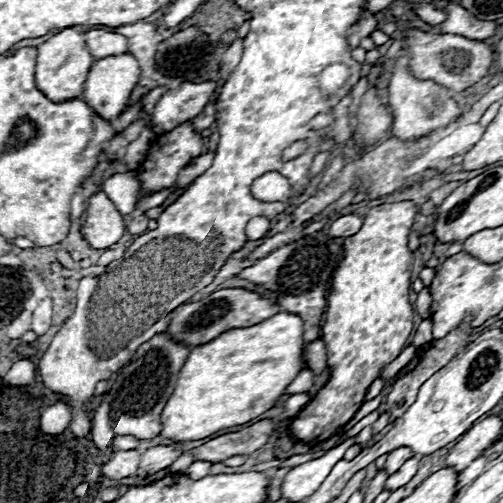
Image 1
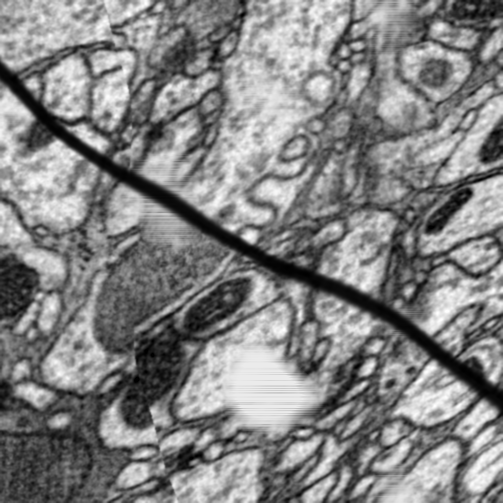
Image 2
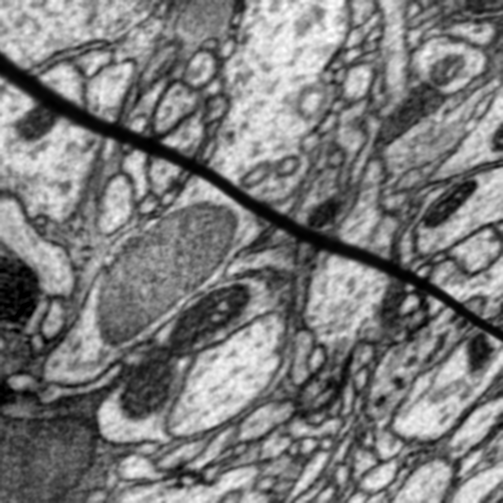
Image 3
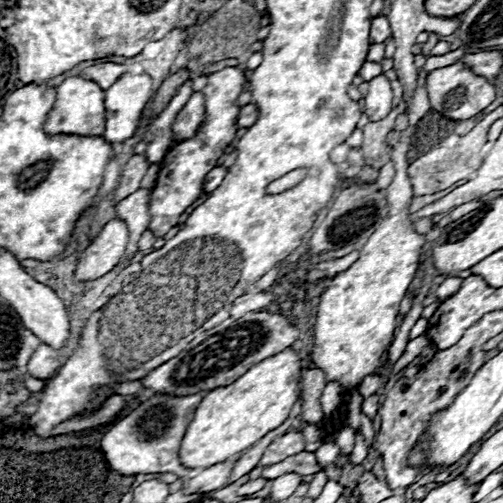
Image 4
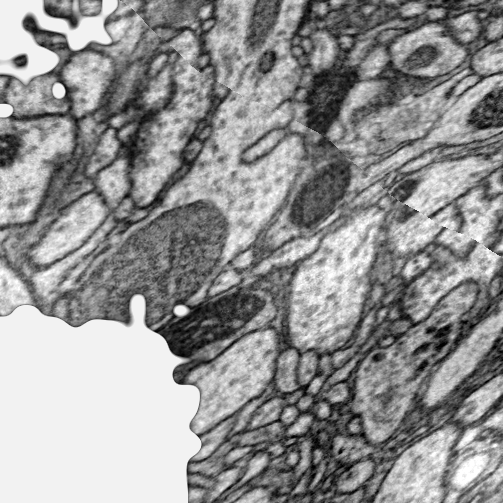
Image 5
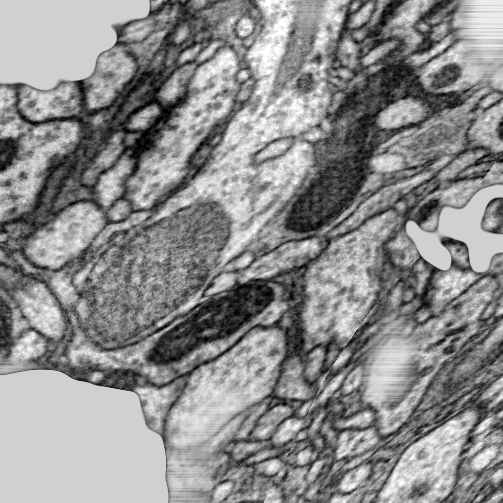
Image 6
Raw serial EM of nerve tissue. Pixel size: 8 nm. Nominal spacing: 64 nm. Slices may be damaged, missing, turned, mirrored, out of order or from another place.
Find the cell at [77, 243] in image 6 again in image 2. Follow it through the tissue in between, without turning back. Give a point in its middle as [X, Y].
[128, 208]

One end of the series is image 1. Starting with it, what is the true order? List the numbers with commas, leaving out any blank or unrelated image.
1, 2, 3, 4, 5, 6

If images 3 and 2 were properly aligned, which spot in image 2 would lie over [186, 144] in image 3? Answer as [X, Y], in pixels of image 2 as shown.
[186, 130]

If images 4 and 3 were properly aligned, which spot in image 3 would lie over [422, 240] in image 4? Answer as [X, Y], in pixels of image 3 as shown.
[396, 223]

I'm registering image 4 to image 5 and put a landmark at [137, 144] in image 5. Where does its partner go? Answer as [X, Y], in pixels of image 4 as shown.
[160, 170]

